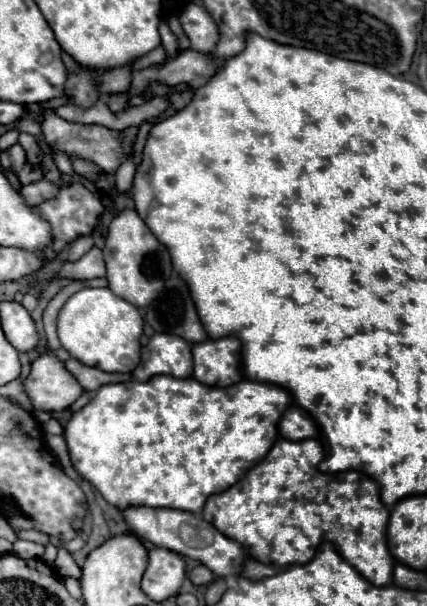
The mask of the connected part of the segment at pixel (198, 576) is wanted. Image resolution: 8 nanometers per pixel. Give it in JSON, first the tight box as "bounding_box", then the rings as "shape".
{"bounding_box":[189,564,215,584],"shape":[[[199,564],[199,566],[195,566],[195,568],[189,572],[189,578],[191,578],[193,584],[209,584],[215,576],[211,574],[211,570],[207,570],[207,566]]]}

